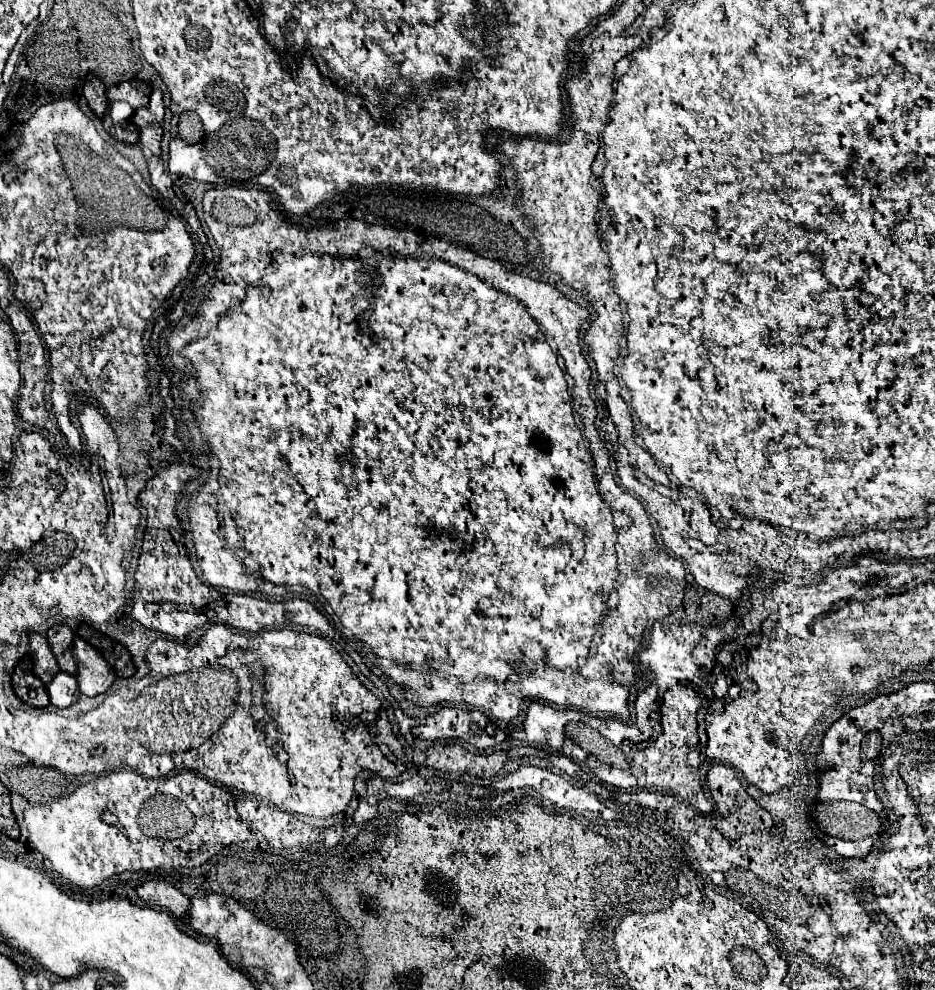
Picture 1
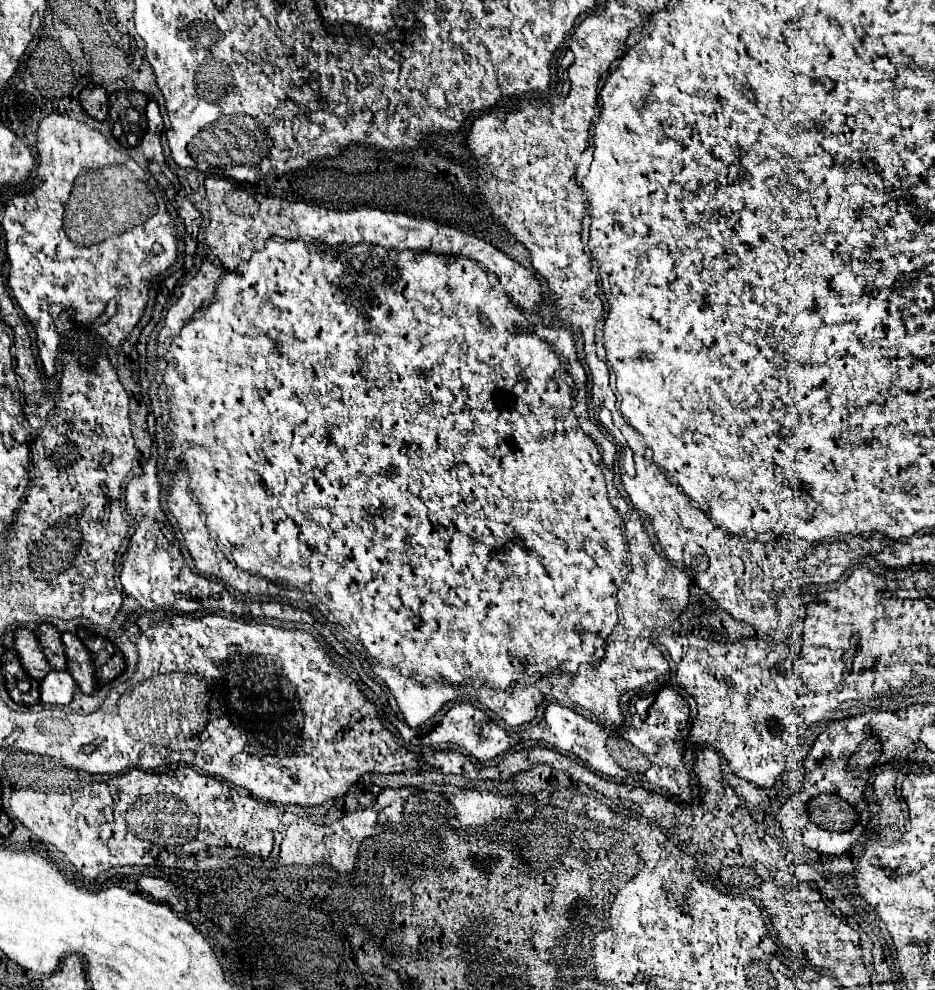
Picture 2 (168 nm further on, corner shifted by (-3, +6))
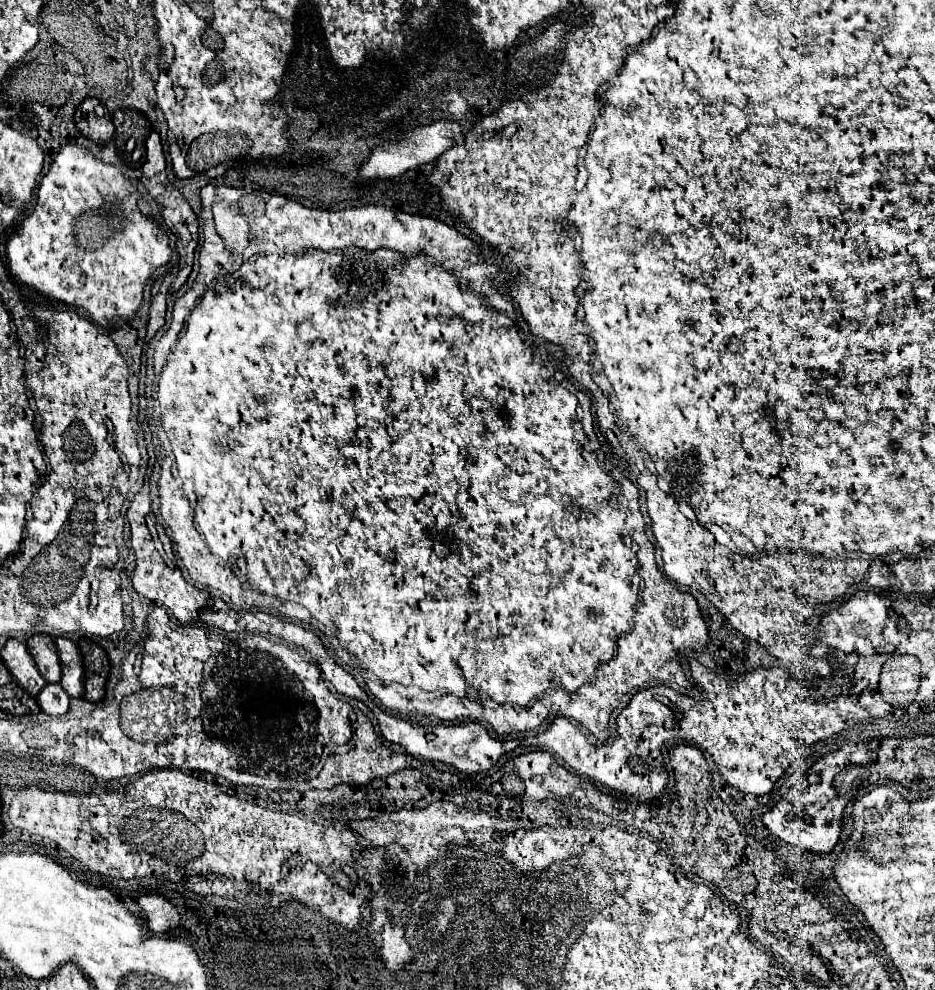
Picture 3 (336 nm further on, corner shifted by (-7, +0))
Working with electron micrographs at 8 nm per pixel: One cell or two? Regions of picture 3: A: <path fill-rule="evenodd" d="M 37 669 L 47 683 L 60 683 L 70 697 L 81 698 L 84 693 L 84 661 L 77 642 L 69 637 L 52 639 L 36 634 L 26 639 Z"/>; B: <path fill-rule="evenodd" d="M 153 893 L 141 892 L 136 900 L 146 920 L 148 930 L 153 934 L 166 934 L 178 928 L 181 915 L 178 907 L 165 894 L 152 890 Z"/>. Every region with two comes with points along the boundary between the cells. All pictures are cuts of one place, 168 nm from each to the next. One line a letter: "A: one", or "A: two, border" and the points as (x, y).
A: two, border (54, 639), (60, 663), (60, 682)
B: one

